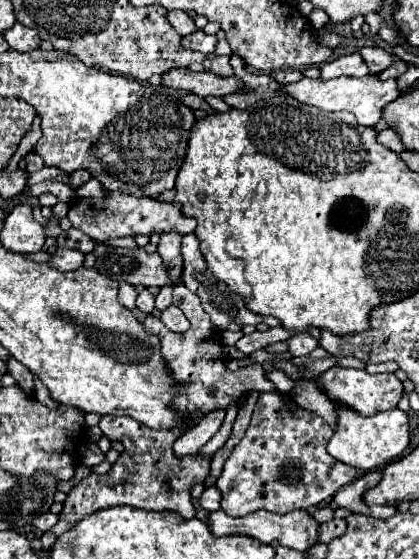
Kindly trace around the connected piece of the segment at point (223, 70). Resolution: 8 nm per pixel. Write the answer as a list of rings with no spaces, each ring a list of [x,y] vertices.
[[[227,55],[215,57],[215,59],[213,59],[213,63],[211,63],[211,71],[213,71],[213,73],[217,73],[219,77],[233,77],[233,75],[235,75],[235,71],[233,71],[233,67],[231,67],[231,63],[229,63],[229,57],[227,57]]]

